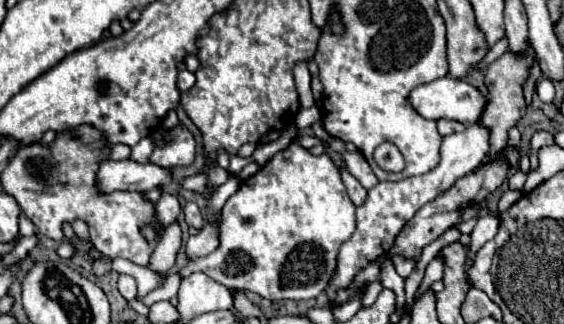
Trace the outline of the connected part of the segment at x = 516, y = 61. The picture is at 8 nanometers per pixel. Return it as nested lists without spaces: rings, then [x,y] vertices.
[[[529,45],[525,51],[521,53],[513,53],[513,51],[505,51],[497,61],[493,61],[485,73],[485,85],[489,89],[487,101],[489,105],[485,107],[481,125],[485,125],[491,133],[491,151],[487,157],[495,157],[507,143],[507,131],[525,115],[527,111],[527,103],[523,97],[523,87],[531,75],[531,67],[535,63],[535,51]]]

